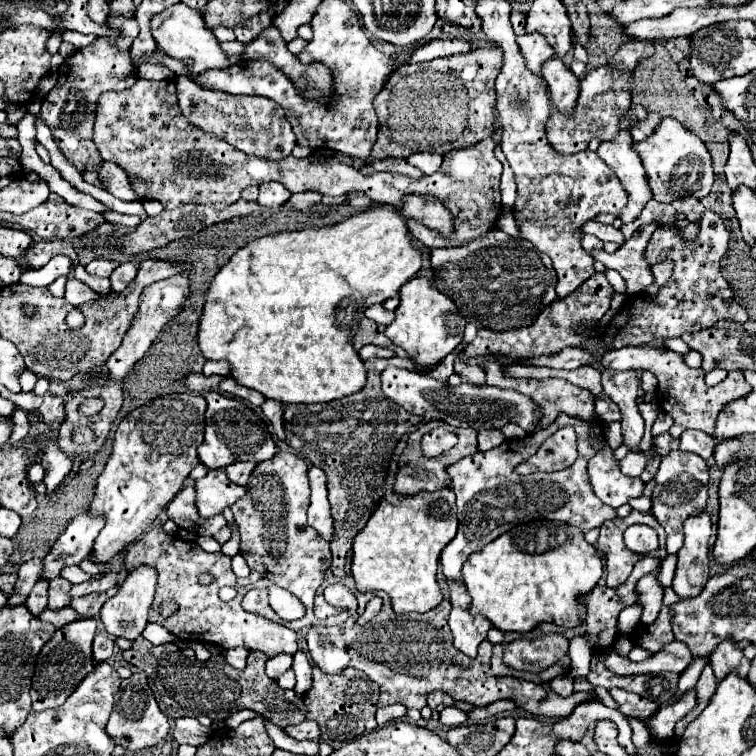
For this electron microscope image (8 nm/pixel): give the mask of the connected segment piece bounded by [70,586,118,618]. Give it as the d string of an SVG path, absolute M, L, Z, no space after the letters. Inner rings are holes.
M114 586L114 588L110 588L110 590L106 590L106 592L102 592L102 594L88 594L88 596L82 596L82 598L74 598L72 602L70 602L70 608L74 608L80 616L84 616L84 618L90 618L90 616L96 616L98 612L100 612L100 608L102 608L102 604L110 598L110 596L114 596L118 592L118 586Z

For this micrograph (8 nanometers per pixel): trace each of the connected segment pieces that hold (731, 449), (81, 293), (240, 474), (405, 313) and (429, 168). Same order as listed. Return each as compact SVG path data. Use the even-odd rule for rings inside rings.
M736 438L720 442L720 444L716 446L716 450L714 450L714 462L716 462L716 466L718 466L718 468L724 468L724 466L730 464L732 460L736 460L736 458L738 458L738 450L740 450L742 446L744 446L744 442L742 442L742 440L736 440Z
M68 276L68 284L66 284L66 300L72 304L72 306L80 306L80 304L86 304L90 300L100 300L100 298L106 298L110 296L112 290L100 294L100 292L94 292L90 290L86 284L82 284L80 280L76 280L74 276Z
M234 462L230 466L224 468L224 472L228 474L228 478L234 482L234 484L240 484L240 486L246 486L248 482L248 476L252 474L252 470L256 468L256 462Z
M414 278L400 290L396 320L386 328L386 336L408 352L408 358L416 364L416 372L428 372L462 342L464 326L466 318L448 296L438 292L426 278Z
M418 152L418 154L414 154L414 156L410 156L410 158L408 158L408 164L412 164L412 166L420 168L424 174L434 174L434 172L440 168L442 160L444 160L444 156L442 156L442 154Z

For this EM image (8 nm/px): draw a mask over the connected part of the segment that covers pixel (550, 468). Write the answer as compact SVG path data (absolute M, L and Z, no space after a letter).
M564 426L554 436L550 436L530 460L518 464L514 472L518 474L556 472L574 464L574 460L576 460L576 434L572 426Z

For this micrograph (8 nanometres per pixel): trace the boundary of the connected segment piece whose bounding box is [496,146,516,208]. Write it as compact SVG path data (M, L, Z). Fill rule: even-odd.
M500 146L496 148L496 158L502 162L504 166L504 172L502 172L502 184L500 184L500 194L502 194L502 204L504 208L512 208L514 206L514 200L516 200L516 182L514 182L514 174L512 174L512 168L510 164L506 162Z

